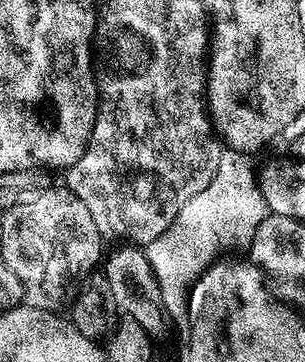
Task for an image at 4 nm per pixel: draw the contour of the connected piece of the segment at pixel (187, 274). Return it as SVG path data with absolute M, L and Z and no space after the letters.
M228 147L222 148L219 155L219 167L215 171L215 179L211 179L211 183L207 183L207 187L203 187L203 191L199 191L199 195L187 199L187 203L183 203L183 207L176 219L167 227L167 231L163 231L144 250L151 271L157 280L157 289L161 292L161 308L165 310L170 322L176 323L176 321L181 321L184 317L186 320L190 316L189 297L193 284L200 280L202 273L220 258L217 256L224 249L239 244L241 240L242 244L246 239L252 237L255 227L259 227L259 223L267 215L264 204L258 200L260 193L255 178L255 165L253 169L253 165L249 161L252 161L250 154L240 153Z

